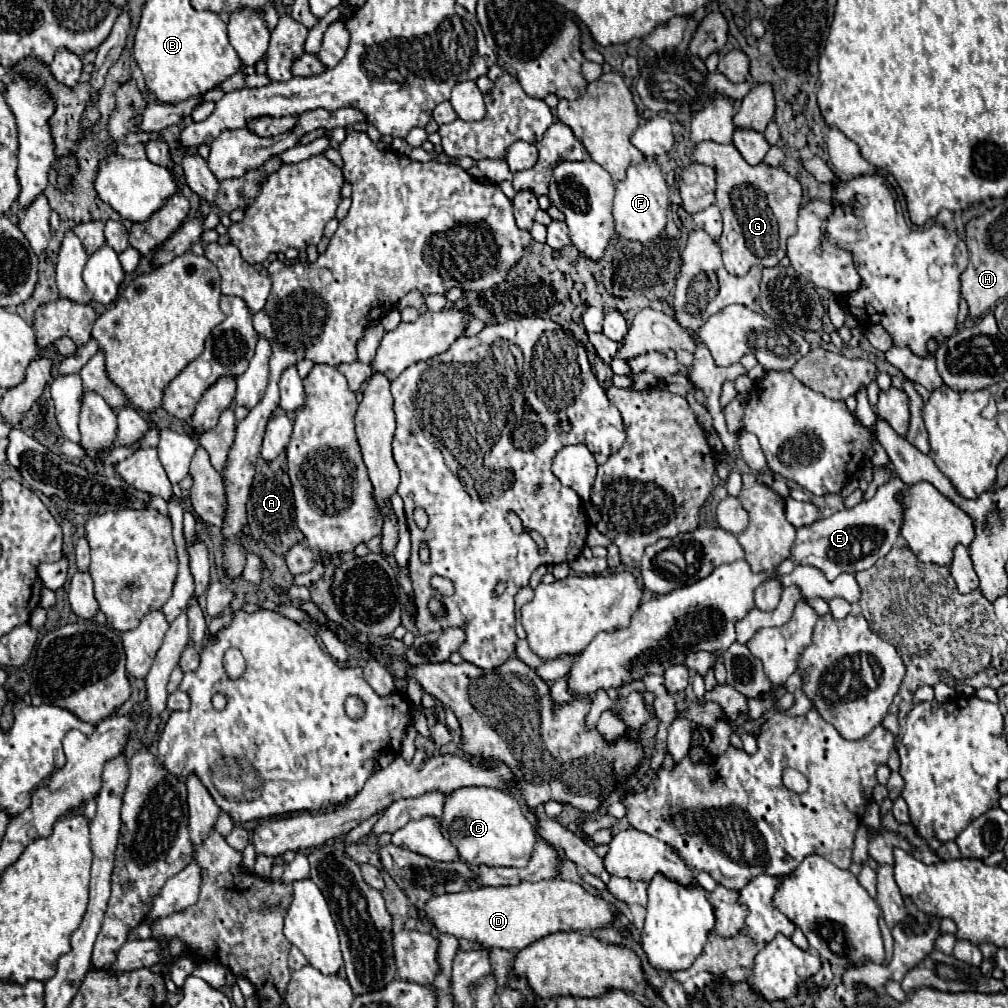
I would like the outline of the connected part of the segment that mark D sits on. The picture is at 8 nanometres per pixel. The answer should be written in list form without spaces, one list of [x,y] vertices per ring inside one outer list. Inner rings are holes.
[[[562,878],[520,882],[516,886],[480,886],[476,890],[440,894],[432,896],[420,912],[434,926],[432,932],[504,950],[526,948],[528,944],[560,930],[590,932],[598,926],[608,926],[614,918],[612,908],[602,898],[588,894],[580,884]]]

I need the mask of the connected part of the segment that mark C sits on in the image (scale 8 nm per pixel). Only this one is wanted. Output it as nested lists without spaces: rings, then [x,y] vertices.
[[[468,786],[446,794],[440,832],[456,846],[460,858],[472,868],[482,864],[520,868],[522,856],[530,858],[536,844],[536,832],[526,820],[522,806],[508,792],[486,786]]]

